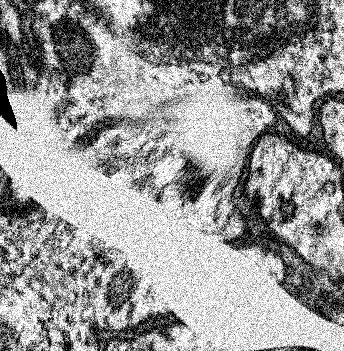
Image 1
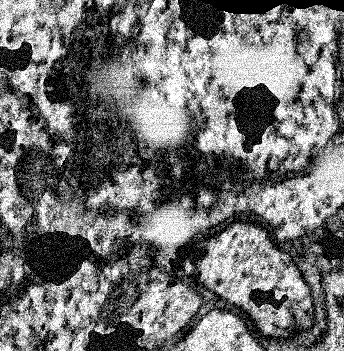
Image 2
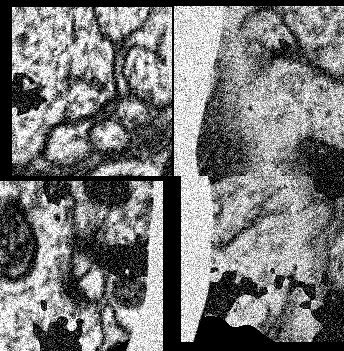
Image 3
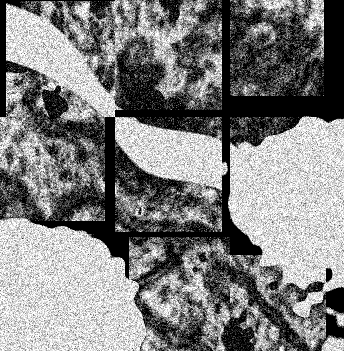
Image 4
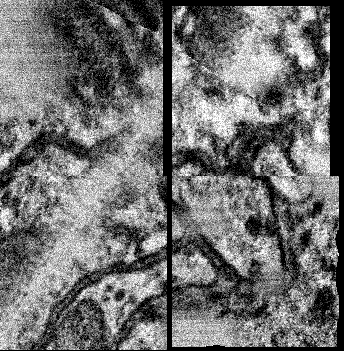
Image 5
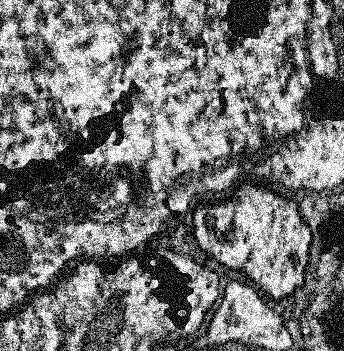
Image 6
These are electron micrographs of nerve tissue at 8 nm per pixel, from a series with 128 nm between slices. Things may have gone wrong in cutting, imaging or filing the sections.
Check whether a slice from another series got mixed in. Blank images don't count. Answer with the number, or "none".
3

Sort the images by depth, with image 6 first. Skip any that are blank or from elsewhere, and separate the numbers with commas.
6, 2, 4, 5, 1

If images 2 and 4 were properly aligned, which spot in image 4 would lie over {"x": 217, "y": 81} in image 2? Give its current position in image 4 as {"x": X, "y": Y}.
{"x": 145, "y": 48}

